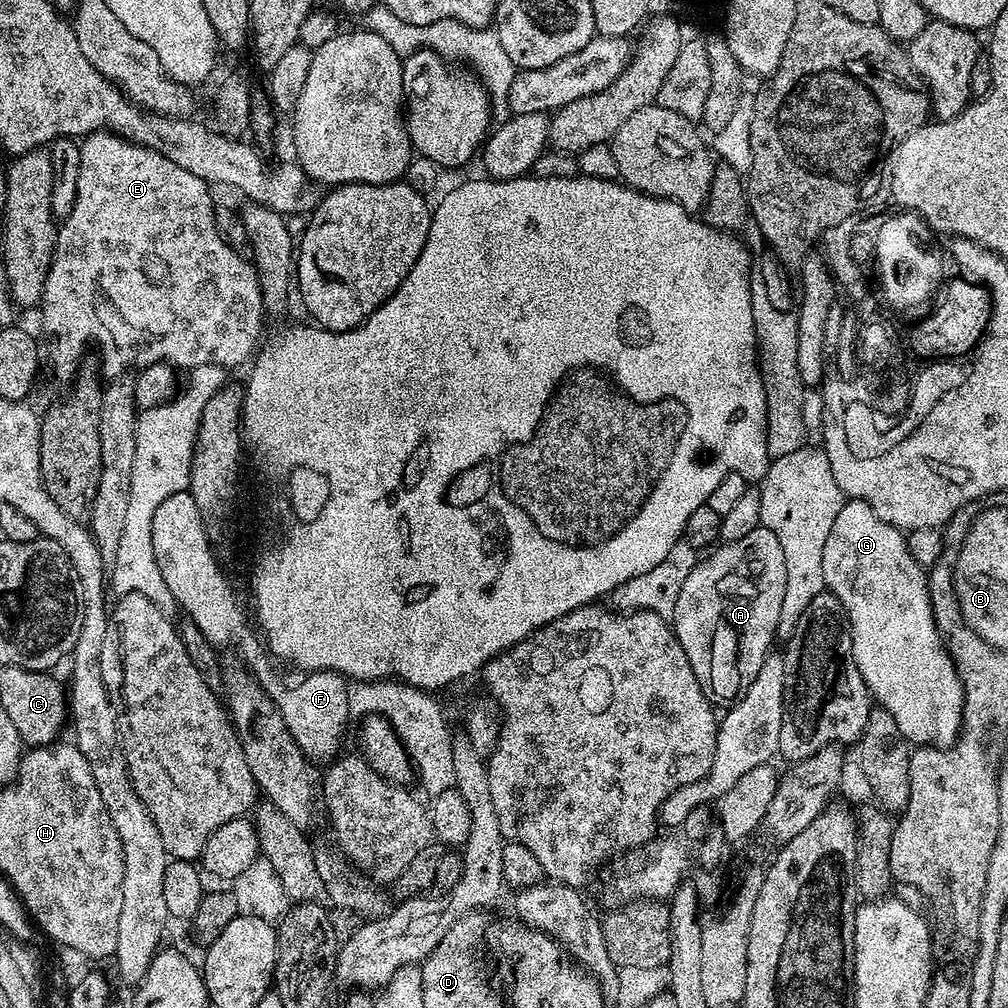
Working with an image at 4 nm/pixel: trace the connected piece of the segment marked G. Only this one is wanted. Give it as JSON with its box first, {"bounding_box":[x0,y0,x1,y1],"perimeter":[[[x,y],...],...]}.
{"bounding_box":[822,499,964,746],"perimeter":[[[845,499],[842,510],[838,510],[838,518],[834,518],[834,526],[826,538],[826,546],[822,546],[822,574],[824,575],[824,587],[829,592],[833,592],[842,602],[846,610],[846,618],[850,626],[850,642],[852,643],[852,653],[854,662],[858,666],[858,674],[862,674],[862,682],[868,688],[869,697],[879,707],[884,708],[898,722],[898,730],[902,730],[905,740],[912,746],[947,746],[955,744],[956,739],[960,737],[962,725],[964,722],[964,687],[960,681],[960,673],[956,670],[956,664],[952,661],[952,655],[949,654],[947,647],[936,628],[936,619],[932,613],[932,592],[928,588],[928,580],[925,569],[920,567],[908,549],[908,542],[905,533],[901,529],[890,526],[882,522],[874,514],[874,510],[866,502],[861,500]]]}

